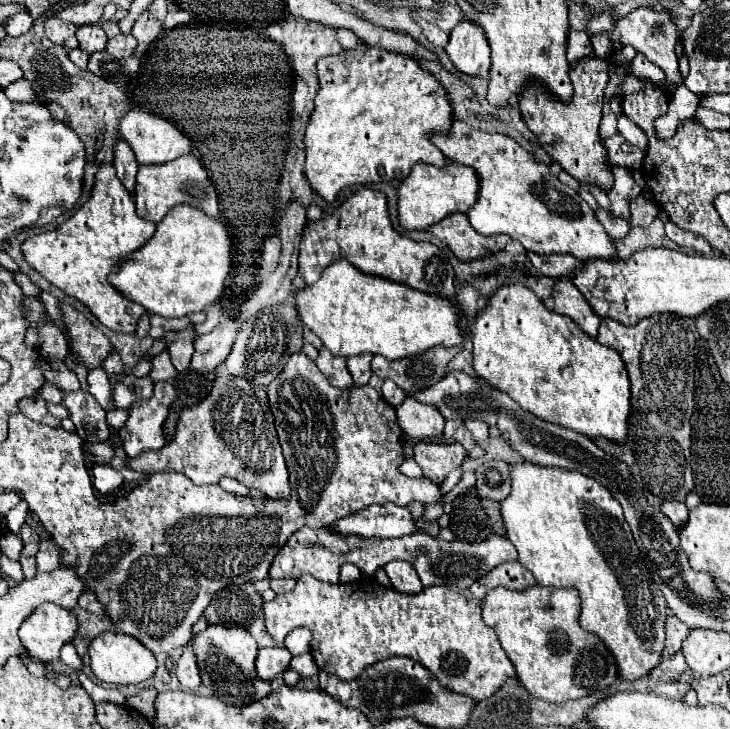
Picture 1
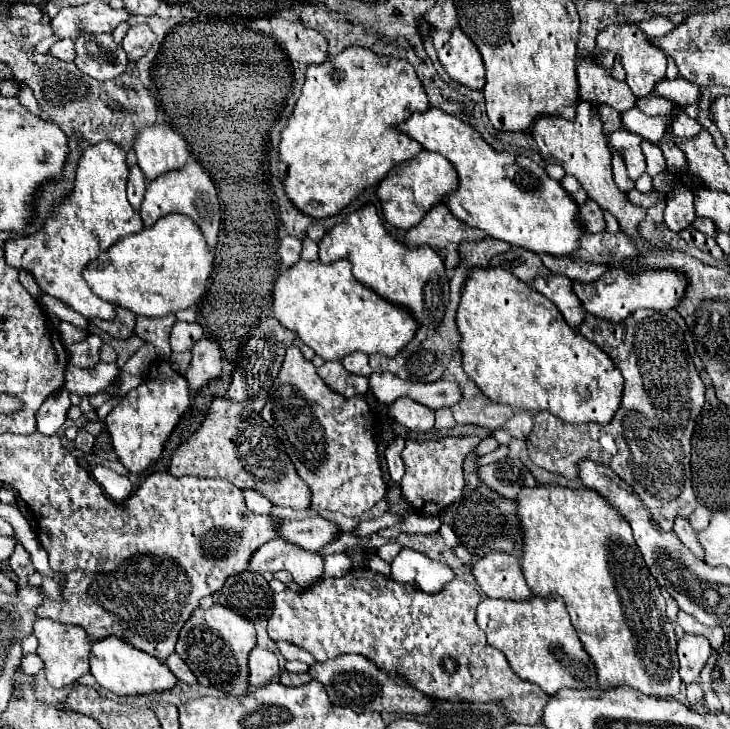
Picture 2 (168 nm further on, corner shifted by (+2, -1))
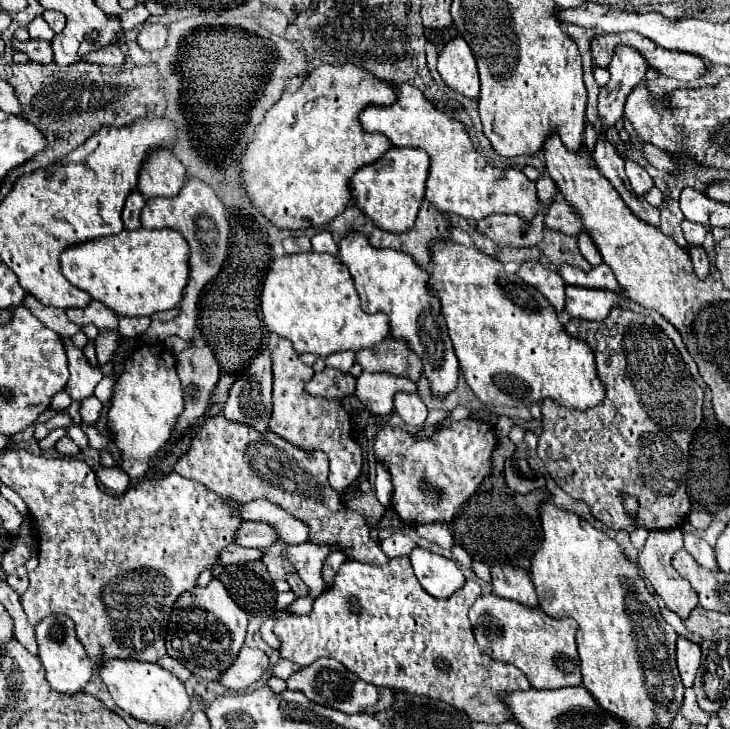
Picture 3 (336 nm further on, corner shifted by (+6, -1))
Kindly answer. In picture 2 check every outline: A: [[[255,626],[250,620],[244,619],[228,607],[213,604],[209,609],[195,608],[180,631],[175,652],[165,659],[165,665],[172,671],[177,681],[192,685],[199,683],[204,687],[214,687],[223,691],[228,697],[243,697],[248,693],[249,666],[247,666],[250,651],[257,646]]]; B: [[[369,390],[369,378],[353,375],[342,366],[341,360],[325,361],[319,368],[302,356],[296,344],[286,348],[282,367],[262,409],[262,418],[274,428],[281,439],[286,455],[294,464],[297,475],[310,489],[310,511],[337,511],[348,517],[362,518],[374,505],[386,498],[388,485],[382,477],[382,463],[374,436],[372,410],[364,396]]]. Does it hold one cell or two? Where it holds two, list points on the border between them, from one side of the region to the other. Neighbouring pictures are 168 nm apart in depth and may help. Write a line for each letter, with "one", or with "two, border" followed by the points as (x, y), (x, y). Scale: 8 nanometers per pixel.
A: two, border (174, 652), (191, 670), (197, 681)
B: two, border (317, 369), (317, 374), (332, 390), (347, 397), (354, 394), (363, 395)

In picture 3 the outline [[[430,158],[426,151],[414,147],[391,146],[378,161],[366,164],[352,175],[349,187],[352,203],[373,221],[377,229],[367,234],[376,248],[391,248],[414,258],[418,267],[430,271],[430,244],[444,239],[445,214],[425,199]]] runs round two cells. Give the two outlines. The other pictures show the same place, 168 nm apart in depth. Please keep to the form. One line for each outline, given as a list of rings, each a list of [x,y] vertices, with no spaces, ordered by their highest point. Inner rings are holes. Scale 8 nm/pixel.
[[[391,146],[378,161],[366,164],[352,175],[349,187],[352,203],[373,221],[376,228],[392,234],[407,233],[414,226],[425,198],[430,158],[426,151],[414,147]]]
[[[423,199],[414,226],[407,233],[392,234],[382,229],[374,229],[367,234],[370,244],[376,248],[391,248],[402,251],[414,258],[418,267],[430,271],[430,244],[444,239],[445,214],[437,211],[428,199]]]

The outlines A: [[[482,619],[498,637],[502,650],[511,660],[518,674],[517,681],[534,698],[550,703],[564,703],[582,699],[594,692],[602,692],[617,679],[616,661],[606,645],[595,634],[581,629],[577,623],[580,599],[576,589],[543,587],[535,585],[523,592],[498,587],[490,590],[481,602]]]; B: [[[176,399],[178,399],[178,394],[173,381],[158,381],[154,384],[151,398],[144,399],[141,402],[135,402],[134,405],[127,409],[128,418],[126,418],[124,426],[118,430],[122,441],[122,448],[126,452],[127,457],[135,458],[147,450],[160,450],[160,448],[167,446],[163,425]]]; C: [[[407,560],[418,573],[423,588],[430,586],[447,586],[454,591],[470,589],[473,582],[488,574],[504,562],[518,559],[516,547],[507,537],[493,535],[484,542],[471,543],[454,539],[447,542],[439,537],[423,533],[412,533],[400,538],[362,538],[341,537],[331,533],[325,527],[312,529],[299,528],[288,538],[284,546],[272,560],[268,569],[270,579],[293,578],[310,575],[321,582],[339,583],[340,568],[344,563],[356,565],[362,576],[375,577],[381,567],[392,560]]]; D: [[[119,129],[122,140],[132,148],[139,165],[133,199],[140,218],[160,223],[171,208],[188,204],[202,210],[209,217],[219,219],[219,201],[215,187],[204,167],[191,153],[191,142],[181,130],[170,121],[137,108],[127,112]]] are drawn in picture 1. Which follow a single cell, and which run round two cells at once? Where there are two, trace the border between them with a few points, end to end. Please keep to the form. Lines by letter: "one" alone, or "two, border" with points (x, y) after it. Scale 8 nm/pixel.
A: one
B: one
C: one
D: two, border (191, 153), (175, 157), (162, 164), (139, 165)

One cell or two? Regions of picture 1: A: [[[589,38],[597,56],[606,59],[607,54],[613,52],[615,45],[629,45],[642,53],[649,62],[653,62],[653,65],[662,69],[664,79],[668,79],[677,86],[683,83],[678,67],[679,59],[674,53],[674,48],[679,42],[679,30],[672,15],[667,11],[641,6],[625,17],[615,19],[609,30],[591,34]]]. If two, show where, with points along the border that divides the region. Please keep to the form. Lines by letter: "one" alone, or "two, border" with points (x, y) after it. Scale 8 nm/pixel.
A: one

